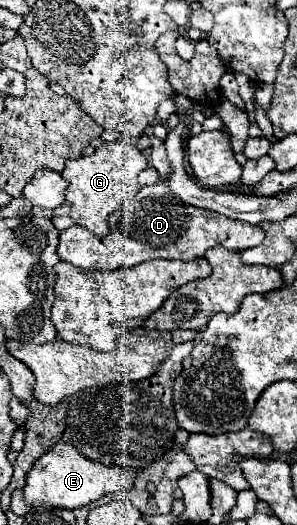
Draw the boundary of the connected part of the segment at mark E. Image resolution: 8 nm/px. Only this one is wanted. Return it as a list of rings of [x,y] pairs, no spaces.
[[[60,441],[54,445],[54,449],[44,453],[32,465],[30,473],[26,475],[24,497],[26,497],[26,503],[32,507],[48,505],[48,507],[76,509],[76,507],[88,505],[90,501],[96,501],[108,493],[132,489],[136,475],[138,475],[136,469],[124,469],[122,465],[100,465],[98,461],[84,457],[72,445]]]

